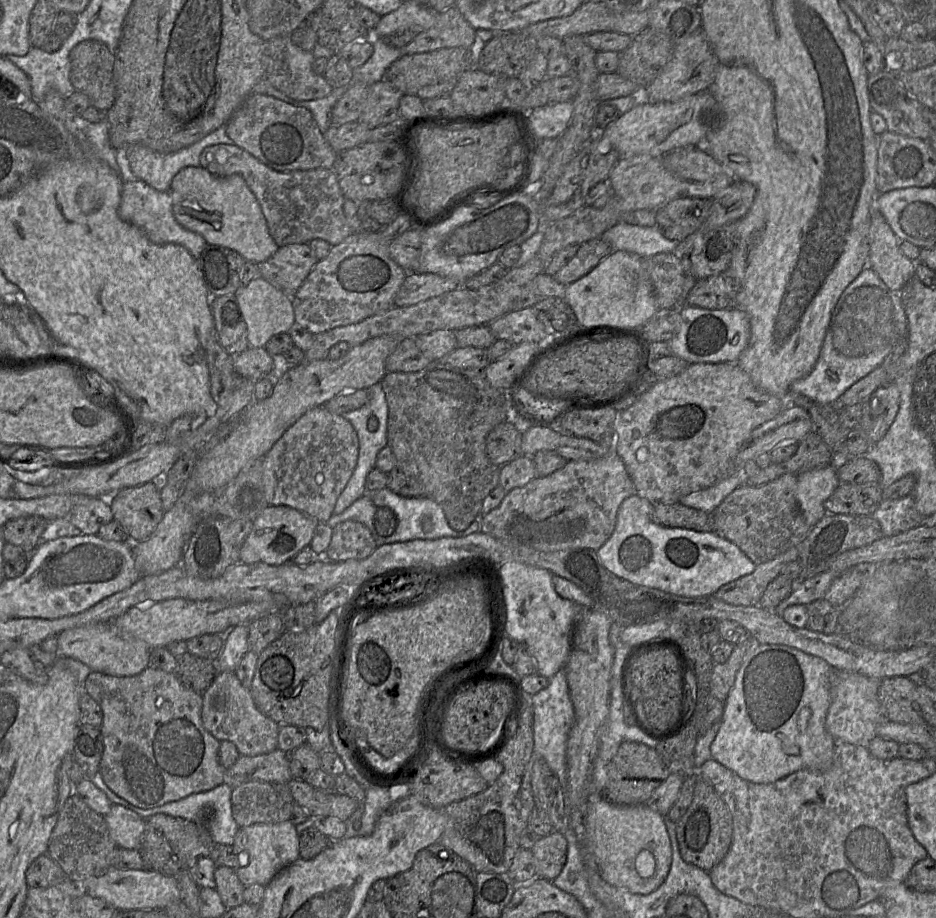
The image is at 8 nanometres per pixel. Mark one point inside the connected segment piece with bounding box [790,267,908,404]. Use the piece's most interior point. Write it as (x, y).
(868, 321)

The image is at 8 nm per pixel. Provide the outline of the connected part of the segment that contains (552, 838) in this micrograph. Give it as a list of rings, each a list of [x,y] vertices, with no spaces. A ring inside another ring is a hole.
[[[554,830],[544,837],[539,837],[530,849],[534,856],[537,877],[554,880],[565,865],[567,848],[567,840],[559,831]]]

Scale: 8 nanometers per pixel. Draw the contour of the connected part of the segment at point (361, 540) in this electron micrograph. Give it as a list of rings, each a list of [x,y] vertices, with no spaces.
[[[347,520],[332,529],[331,542],[323,555],[327,560],[365,559],[377,548],[373,534],[361,522]]]

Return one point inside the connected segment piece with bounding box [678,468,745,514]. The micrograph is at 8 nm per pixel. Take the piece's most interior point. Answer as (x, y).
(707, 500)

